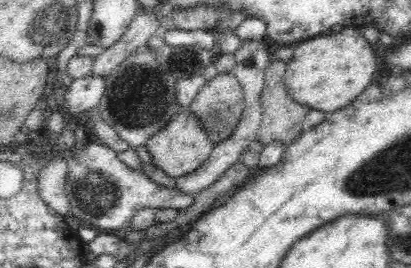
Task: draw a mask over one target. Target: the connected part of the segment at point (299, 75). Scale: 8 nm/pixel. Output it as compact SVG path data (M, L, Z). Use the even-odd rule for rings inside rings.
M343 27L339 32L328 32L305 39L297 45L293 57L287 60L284 80L289 97L297 103L307 104L311 109L321 110L325 113L343 109L371 85L376 72L381 68L381 62L377 58L380 54L375 54L373 48L376 47L369 45L359 27Z

